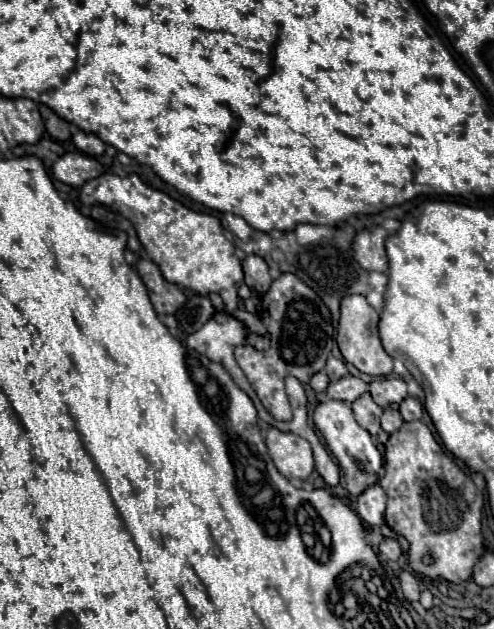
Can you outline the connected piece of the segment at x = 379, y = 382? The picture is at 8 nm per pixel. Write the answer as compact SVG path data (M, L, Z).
M384 377L384 379L374 379L370 383L370 395L380 407L388 407L392 403L400 403L408 393L404 379Z

